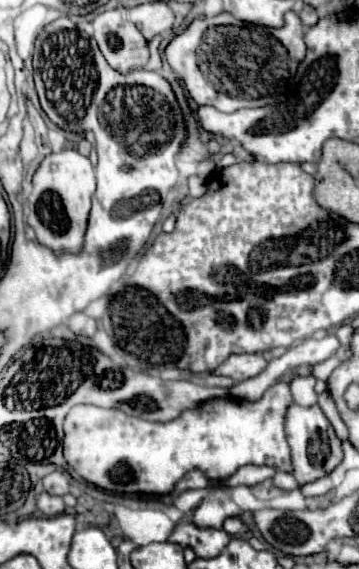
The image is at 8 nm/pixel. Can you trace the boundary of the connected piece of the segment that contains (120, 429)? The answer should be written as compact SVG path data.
M280 380L270 386L264 396L256 402L232 400L208 400L194 410L182 412L174 422L148 422L130 416L122 410L100 408L100 406L74 406L64 420L64 458L86 482L114 492L114 494L170 494L176 482L190 470L198 468L212 480L232 476L244 464L290 464L290 446L284 434L284 418L292 404L288 382Z

